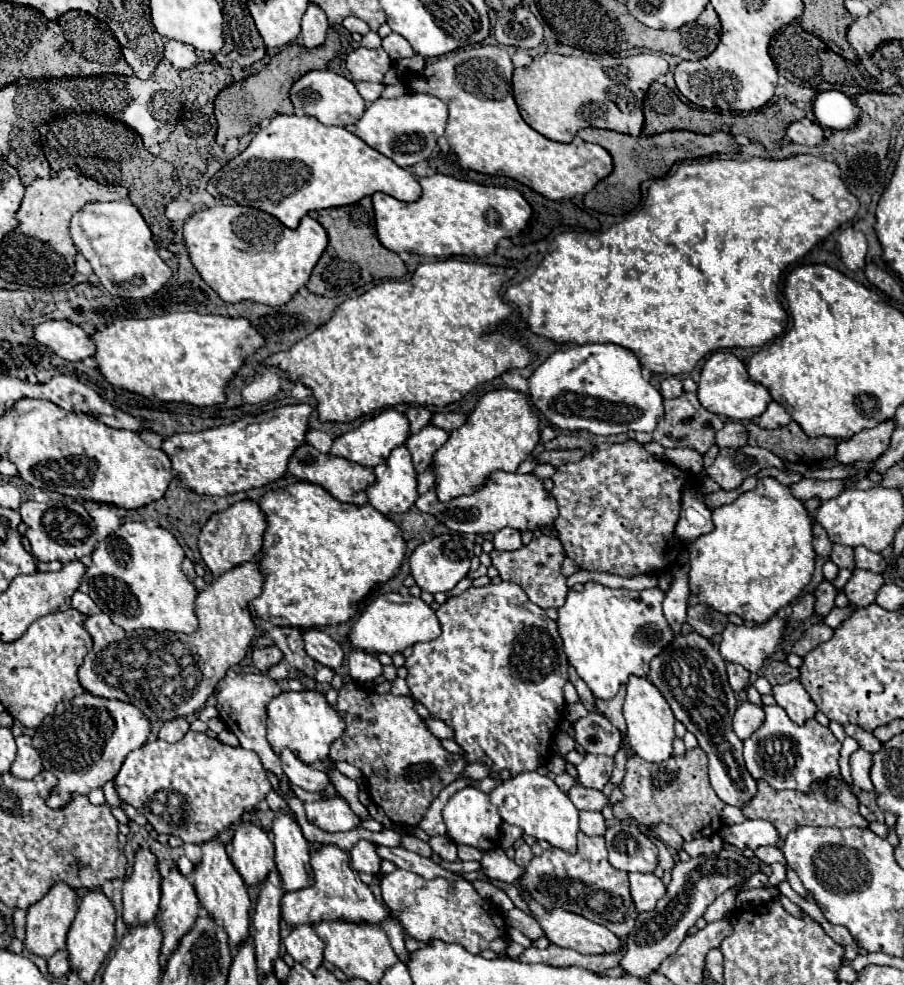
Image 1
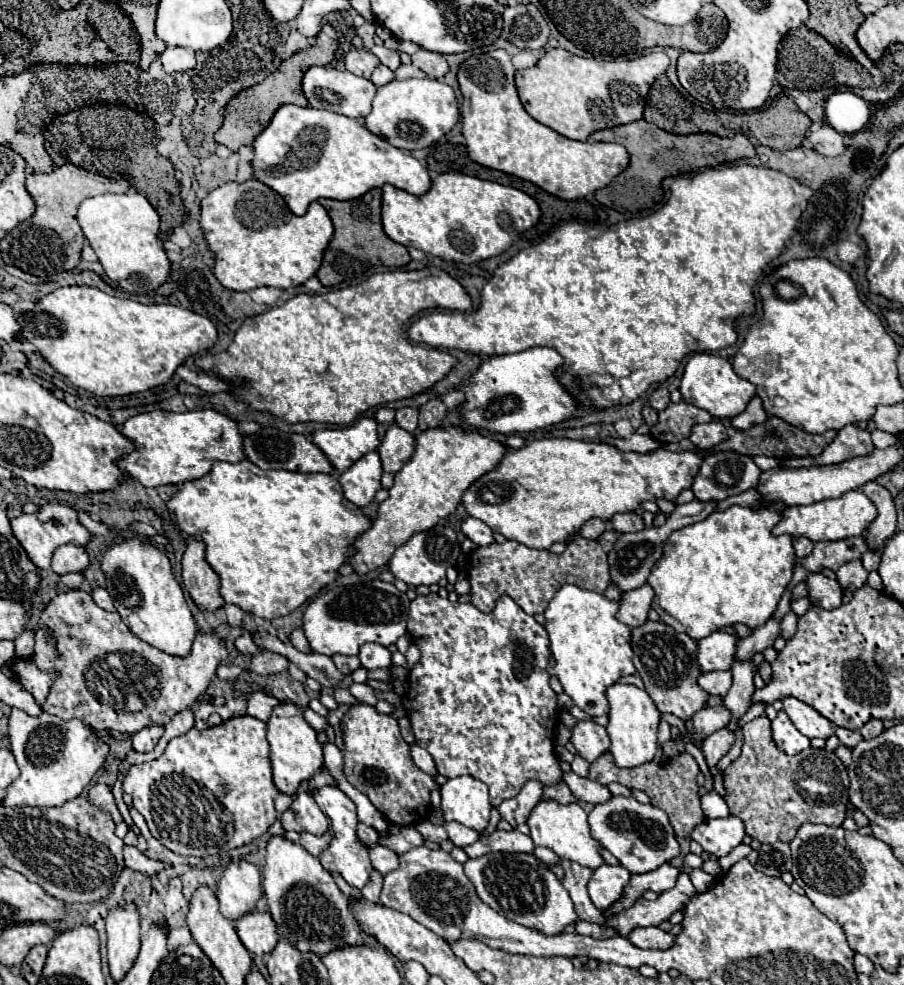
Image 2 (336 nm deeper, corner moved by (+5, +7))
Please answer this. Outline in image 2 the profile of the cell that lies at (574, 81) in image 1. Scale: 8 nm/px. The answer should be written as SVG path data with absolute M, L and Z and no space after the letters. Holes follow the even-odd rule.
M550 49L534 67L516 73L516 89L524 109L538 123L568 139L588 141L594 131L642 119L648 89L668 65L670 59L662 51L626 61L598 61Z

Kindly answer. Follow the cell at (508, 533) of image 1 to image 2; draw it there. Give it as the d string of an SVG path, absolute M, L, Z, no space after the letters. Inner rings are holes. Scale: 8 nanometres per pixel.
M466 517L462 521L462 533L474 543L474 545L490 545L494 543L494 537L492 537L492 529L484 523L484 521L478 521L474 517Z

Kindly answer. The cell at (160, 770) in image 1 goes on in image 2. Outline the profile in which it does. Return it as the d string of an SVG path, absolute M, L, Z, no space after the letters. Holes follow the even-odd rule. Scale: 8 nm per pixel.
M240 715L204 731L190 729L186 735L170 739L158 759L130 767L124 777L124 791L134 797L132 805L144 815L152 835L176 855L210 857L252 843L278 819L274 799L280 793L272 781L266 723Z

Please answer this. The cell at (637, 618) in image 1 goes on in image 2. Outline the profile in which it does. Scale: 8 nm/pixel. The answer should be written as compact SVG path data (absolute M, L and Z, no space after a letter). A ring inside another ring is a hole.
M562 585L544 611L544 627L550 633L550 651L554 657L548 673L558 677L564 693L572 697L574 705L592 717L608 713L606 687L636 671L632 663L630 627L616 619L616 611L616 601L576 585Z

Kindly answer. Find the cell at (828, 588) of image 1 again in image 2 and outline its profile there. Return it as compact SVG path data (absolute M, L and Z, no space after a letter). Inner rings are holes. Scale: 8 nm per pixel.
M768 619L762 627L752 631L750 637L738 641L736 661L750 661L754 653L762 653L766 647L772 647L774 639L780 635L780 621Z

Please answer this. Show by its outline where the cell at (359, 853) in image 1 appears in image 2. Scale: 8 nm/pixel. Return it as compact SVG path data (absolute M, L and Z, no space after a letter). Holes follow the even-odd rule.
M376 845L374 849L370 849L370 861L372 861L372 867L382 875L398 869L398 853L394 853L384 845Z

